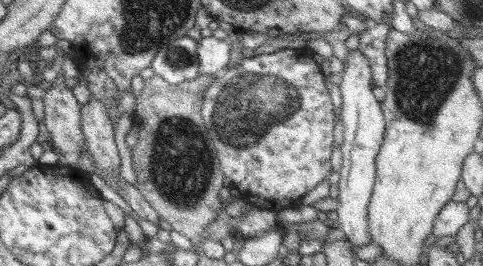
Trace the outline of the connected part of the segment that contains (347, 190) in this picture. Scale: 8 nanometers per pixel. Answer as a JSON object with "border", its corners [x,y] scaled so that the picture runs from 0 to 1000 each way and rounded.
{"border":[[[739,180],[725,188],[706,267],[708,305],[700,320],[708,353],[708,406],[702,447],[710,470],[708,632],[702,635],[702,741],[698,759],[700,831],[694,846],[716,880],[716,906],[733,925],[762,921],[760,778],[778,680],[778,590],[793,534],[797,440],[789,380],[770,346],[770,256],[756,207]]]}

